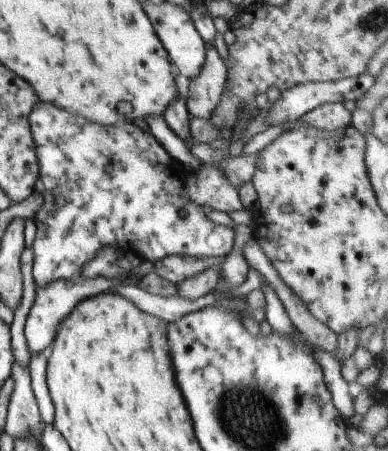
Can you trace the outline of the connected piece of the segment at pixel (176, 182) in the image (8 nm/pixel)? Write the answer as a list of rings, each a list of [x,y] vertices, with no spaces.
[[[42,100],[34,105],[28,121],[36,143],[40,179],[44,183],[41,193],[44,202],[35,213],[36,236],[31,246],[34,249],[33,279],[38,287],[56,279],[78,277],[82,267],[108,245],[116,245],[152,262],[168,255],[186,255],[202,260],[230,253],[235,242],[234,229],[210,221],[205,208],[182,195],[185,170],[150,131],[132,123],[104,127]]]

